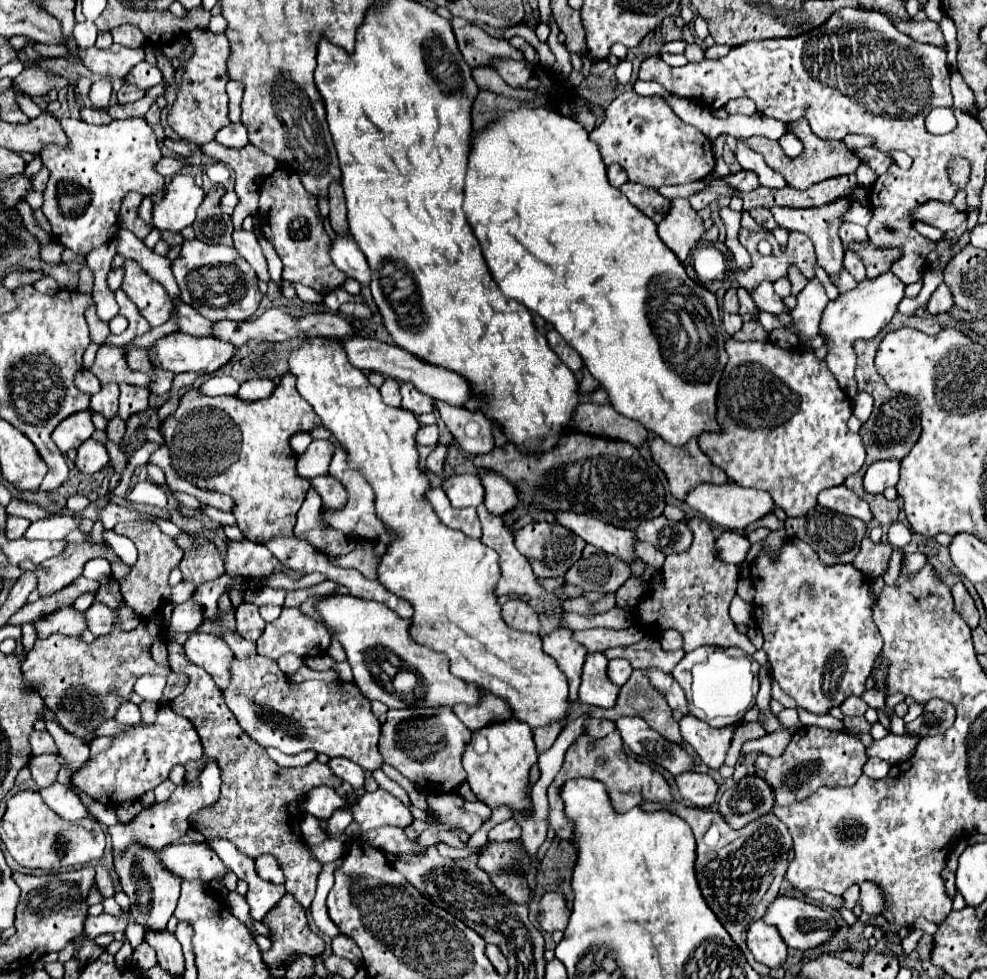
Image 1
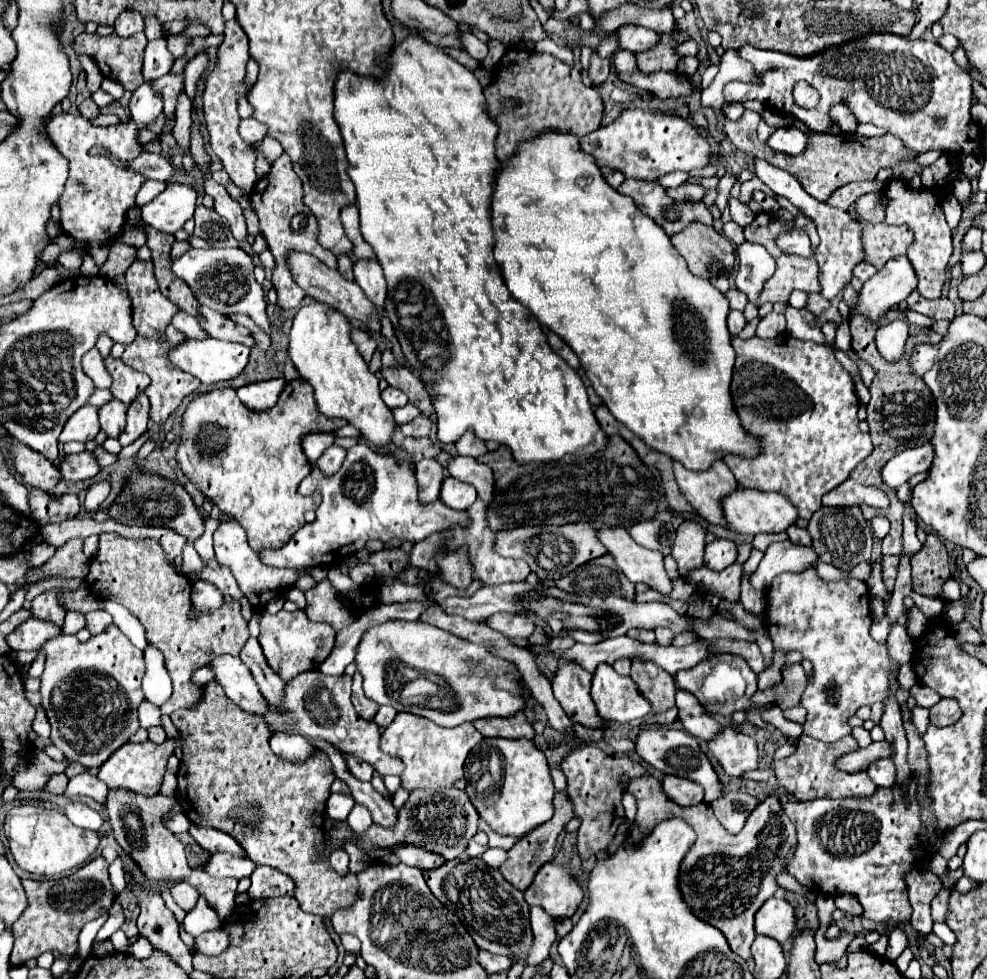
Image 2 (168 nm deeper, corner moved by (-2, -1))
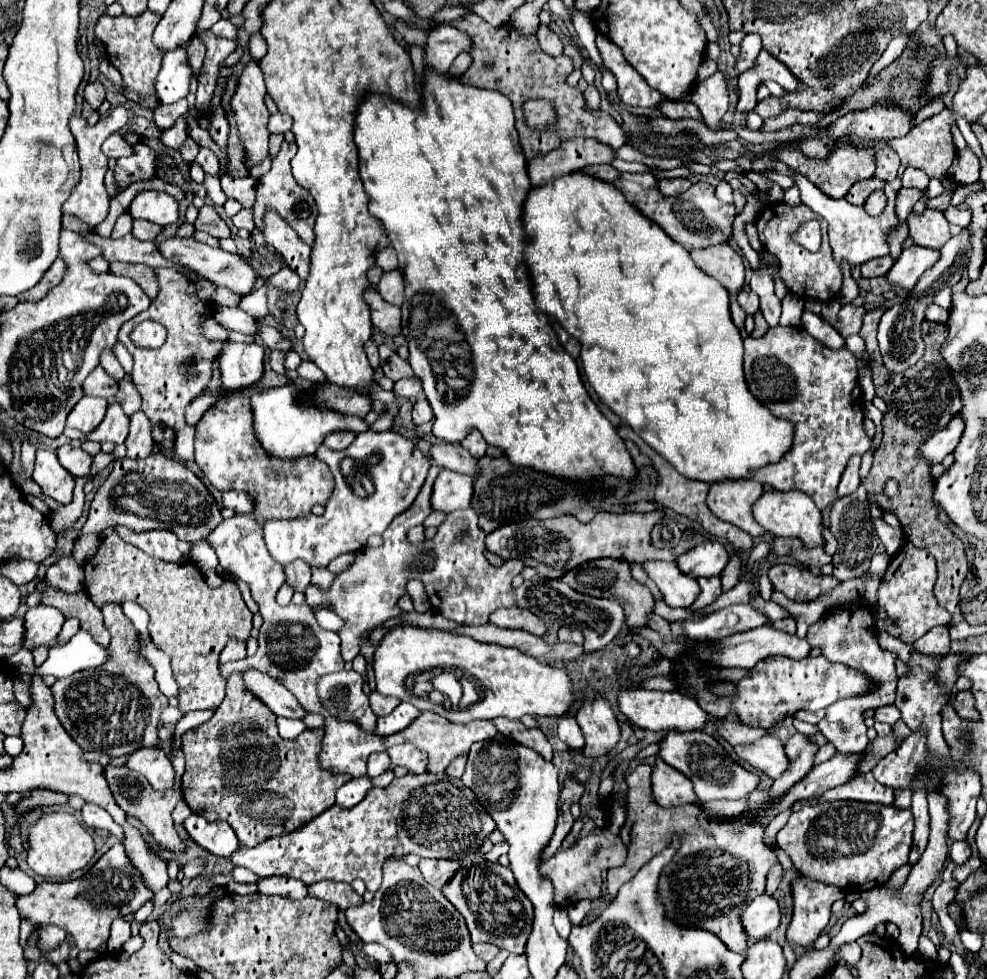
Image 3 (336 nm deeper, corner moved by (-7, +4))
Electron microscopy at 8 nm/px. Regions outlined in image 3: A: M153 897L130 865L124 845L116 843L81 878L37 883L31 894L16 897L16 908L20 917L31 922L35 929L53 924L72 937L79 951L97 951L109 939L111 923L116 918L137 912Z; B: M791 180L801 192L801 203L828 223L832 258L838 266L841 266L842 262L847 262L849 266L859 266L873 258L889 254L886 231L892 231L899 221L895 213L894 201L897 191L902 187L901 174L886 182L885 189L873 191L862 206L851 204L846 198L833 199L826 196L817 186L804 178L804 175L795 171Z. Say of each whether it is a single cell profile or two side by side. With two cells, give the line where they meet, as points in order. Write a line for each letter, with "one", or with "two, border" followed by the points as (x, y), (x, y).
A: one
B: two, border (885, 189), (886, 205), (880, 213), (874, 216), (866, 213), (862, 205)

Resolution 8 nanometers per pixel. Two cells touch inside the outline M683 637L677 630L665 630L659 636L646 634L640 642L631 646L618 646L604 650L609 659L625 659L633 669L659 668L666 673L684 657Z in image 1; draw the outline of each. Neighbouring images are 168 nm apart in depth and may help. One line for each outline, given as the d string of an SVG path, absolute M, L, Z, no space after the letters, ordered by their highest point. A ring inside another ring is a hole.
M665 630L665 632L661 633L658 637L662 650L666 652L674 652L683 649L683 637L677 630Z
M646 634L640 642L631 646L618 646L604 650L609 659L625 659L630 662L633 669L659 668L666 673L672 670L680 659L684 657L685 650L666 652L662 650L659 637Z

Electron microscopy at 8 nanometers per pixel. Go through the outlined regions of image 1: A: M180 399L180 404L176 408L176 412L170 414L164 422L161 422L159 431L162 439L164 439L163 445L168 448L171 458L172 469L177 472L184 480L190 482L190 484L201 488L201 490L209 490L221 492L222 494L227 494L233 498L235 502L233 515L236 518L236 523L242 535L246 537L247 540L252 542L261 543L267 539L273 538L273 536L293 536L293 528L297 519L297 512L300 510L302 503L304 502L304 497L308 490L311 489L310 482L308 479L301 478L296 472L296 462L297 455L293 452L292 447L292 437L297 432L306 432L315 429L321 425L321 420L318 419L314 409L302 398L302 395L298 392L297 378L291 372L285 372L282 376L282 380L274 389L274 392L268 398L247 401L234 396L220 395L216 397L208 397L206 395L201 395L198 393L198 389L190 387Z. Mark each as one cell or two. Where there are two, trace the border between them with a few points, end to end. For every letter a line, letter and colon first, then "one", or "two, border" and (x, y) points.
A: one

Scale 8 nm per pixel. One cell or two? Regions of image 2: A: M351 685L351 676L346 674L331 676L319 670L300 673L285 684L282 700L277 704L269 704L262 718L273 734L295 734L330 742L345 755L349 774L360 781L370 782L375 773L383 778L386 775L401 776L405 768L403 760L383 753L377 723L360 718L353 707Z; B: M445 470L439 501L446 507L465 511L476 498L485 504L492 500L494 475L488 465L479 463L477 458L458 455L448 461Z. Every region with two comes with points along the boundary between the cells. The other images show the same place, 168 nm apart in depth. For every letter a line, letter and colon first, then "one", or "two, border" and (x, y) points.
A: two, border (346, 757), (351, 755), (362, 758), (376, 772)
B: two, border (446, 475), (470, 483), (477, 497)

